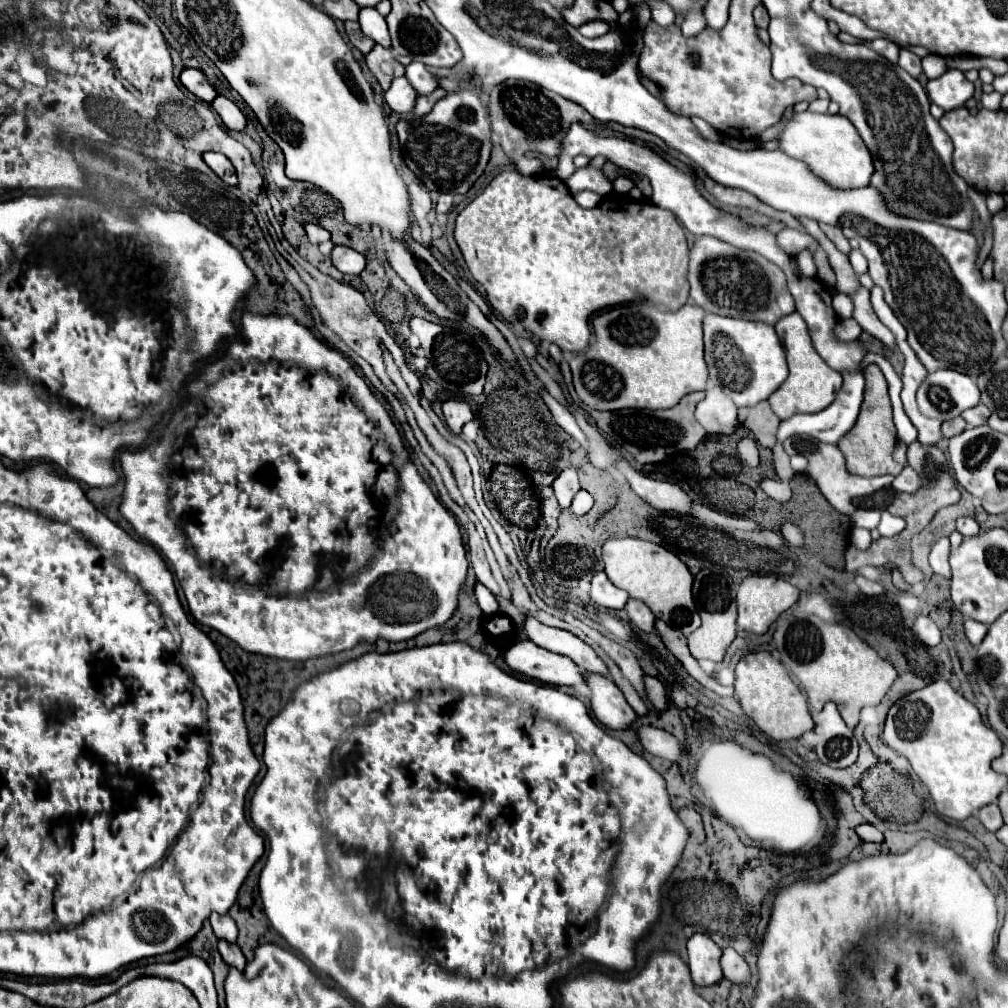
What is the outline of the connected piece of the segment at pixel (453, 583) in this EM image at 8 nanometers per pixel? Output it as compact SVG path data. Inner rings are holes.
M243 311L243 315L241 315L241 329L239 329L239 335L239 339L237 339L237 341L233 341L227 347L226 352L216 357L215 360L213 359L212 362L208 362L201 368L201 380L197 377L188 384L187 403L175 409L172 420L169 421L169 425L165 427L165 432L159 438L157 443L151 443L149 447L145 447L145 449L141 449L141 451L123 451L123 453L119 455L121 471L123 471L123 475L125 475L125 489L123 489L123 499L121 499L121 505L119 505L119 513L121 513L121 515L123 515L129 523L131 523L131 527L135 529L135 533L137 533L137 535L139 535L145 543L153 545L157 551L161 551L161 555L163 555L165 559L169 559L169 563L173 565L175 575L177 575L177 579L179 579L179 583L181 583L181 587L183 587L183 591L185 591L185 595L187 595L189 613L191 613L191 615L193 615L193 617L195 617L201 625L211 627L211 629L219 631L221 635L229 637L233 643L237 643L237 645L239 645L243 651L247 651L247 653L257 653L257 655L267 655L267 657L277 657L277 659L287 659L287 661L305 661L305 659L311 659L311 657L317 657L317 655L339 653L339 651L345 651L345 649L353 649L353 647L355 647L355 645L359 645L359 643L375 643L379 637L381 637L381 639L385 639L385 641L391 641L391 643L399 643L399 641L413 639L413 637L417 637L419 633L423 633L423 631L427 631L427 629L433 629L433 627L443 625L443 623L445 623L447 619L451 619L451 615L455 613L455 609L457 609L457 597L459 597L459 591L461 591L461 587L463 587L463 583L465 583L465 579L467 579L467 567L469 567L469 563L467 563L467 557L465 557L463 537L461 537L461 531L459 531L459 525L457 525L455 517L453 517L453 515L451 515L451 513L449 513L449 511L447 511L447 509L439 503L439 499L433 495L431 487L423 481L423 477L419 475L417 468L409 460L409 453L407 453L404 440L397 427L393 425L393 421L391 421L391 417L389 417L387 409L385 409L385 407L377 401L377 397L371 393L369 385L363 381L363 377L359 377L359 375L357 375L357 371L353 369L353 365L347 361L347 357L345 357L345 355L343 355L343 353L339 353L337 349L329 347L327 343L319 341L317 337L313 337L313 335L309 333L309 329L307 329L305 325L297 323L297 319L295 319L293 315L257 315L257 313L251 313L251 311ZM174 452L175 455L179 453L179 469L177 469L177 473L173 473L173 475L171 475L171 479L169 479L169 511L175 515L174 519L172 519L171 517L167 517L167 485L163 485L163 469L167 469L167 461L169 461L169 457L171 457ZM396 459L403 461L403 465L391 465L393 464L393 460ZM335 531L339 533L339 535L337 535L337 549L341 549L341 555L339 555L339 557L335 557ZM369 561L371 561L371 565L375 565L375 569L379 569L379 573L367 573L367 569L365 569L365 567L369 565ZM210 565L213 573L223 575L223 577L227 577L227 579L219 579L219 577L215 577L215 575L213 575L213 573L211 573L208 569ZM355 573L359 573L359 575L355 577L355 583L351 583L351 585L343 585L344 575L355 575ZM269 583L274 585L274 588L279 592L277 595L280 595L280 597L275 595L269 596L268 591L264 588L267 587L269 591L273 591Z

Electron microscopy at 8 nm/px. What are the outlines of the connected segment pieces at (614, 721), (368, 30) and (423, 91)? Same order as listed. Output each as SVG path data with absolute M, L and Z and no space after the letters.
M589 675L587 685L593 693L593 697L591 697L593 713L607 729L623 731L633 725L637 715L627 705L623 693L617 689L617 685L611 679L599 677L599 675Z
M363 7L359 11L359 25L361 31L371 37L375 43L383 45L383 47L391 47L391 39L389 39L389 31L387 31L387 23L385 19L377 13L377 9L373 7Z
M413 61L411 65L407 65L405 77L409 79L409 83L415 87L415 91L417 91L419 95L427 95L427 93L431 93L433 89L439 87L437 77L431 75L431 73L427 71L427 67L425 67L423 63L417 63L417 61Z

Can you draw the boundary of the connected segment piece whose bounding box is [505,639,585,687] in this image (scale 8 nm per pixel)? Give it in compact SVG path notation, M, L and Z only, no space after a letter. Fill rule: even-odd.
M529 639L511 645L511 649L505 653L505 663L517 673L549 685L573 687L585 683L583 671L573 663L573 659L551 653Z

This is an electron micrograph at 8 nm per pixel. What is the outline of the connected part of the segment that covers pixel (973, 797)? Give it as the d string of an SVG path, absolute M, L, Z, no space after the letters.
M933 681L931 685L901 697L887 713L885 743L907 757L917 777L929 789L937 813L963 821L973 811L987 803L995 803L1007 777L991 769L991 761L1001 755L1001 741L989 729L973 703L953 691L947 681Z

